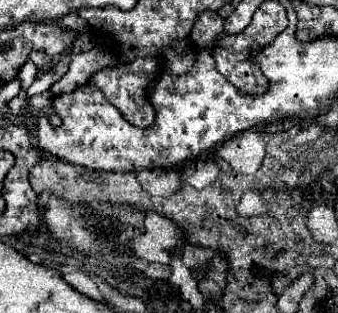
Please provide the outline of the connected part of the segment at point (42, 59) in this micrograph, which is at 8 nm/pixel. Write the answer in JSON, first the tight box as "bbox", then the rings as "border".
{"bbox":[29,52,53,70],"border":[[[33,52],[33,56],[29,56],[31,58],[31,62],[39,68],[39,70],[47,70],[47,68],[51,68],[51,64],[53,64],[53,58],[49,56],[49,54],[45,54],[45,52]]]}

